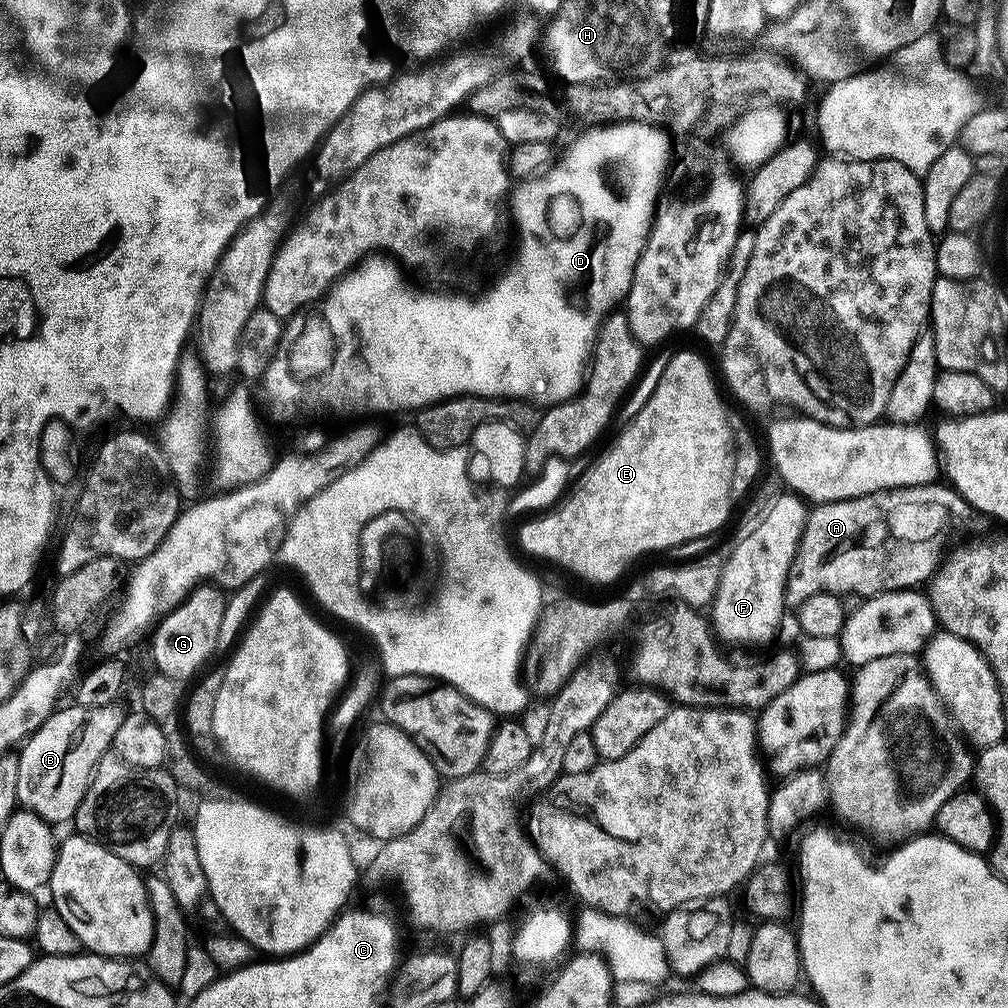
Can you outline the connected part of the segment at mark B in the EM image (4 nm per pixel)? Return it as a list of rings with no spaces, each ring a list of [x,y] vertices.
[[[119,703],[93,708],[71,707],[64,709],[61,707],[53,711],[47,722],[23,741],[24,749],[19,749],[18,752],[20,761],[18,762],[17,801],[25,809],[36,812],[53,826],[59,826],[63,820],[71,821],[75,817],[78,806],[90,786],[92,775],[96,772],[98,762],[103,756],[109,755],[114,734],[118,734],[118,726],[122,726],[126,715],[125,709],[120,709]]]

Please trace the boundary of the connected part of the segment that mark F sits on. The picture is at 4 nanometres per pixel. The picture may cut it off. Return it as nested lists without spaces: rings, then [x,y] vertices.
[[[786,490],[774,510],[746,538],[735,541],[736,549],[724,560],[724,569],[718,582],[716,597],[710,605],[710,627],[717,641],[728,644],[768,644],[776,636],[780,623],[784,620],[786,605],[784,587],[788,581],[788,571],[794,562],[796,548],[804,533],[804,524],[808,520],[809,509],[799,495]]]

